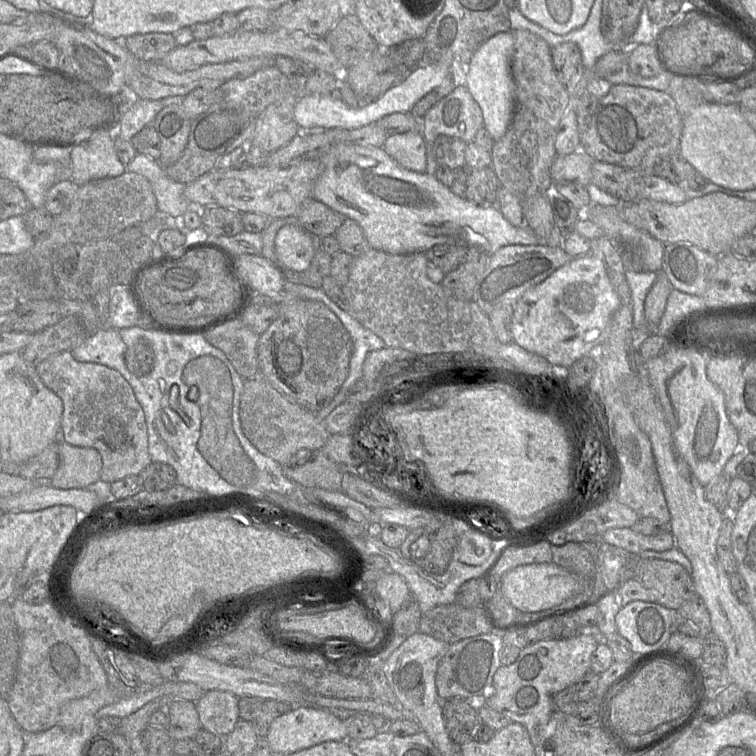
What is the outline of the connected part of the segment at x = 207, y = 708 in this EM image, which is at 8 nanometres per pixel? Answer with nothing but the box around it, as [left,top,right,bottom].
[196,692,240,736]

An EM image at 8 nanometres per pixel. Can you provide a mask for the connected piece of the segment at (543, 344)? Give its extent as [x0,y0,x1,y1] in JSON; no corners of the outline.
[512,253,619,367]

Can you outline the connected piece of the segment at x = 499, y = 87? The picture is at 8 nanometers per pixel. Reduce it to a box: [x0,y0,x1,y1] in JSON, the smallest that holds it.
[465,32,515,141]

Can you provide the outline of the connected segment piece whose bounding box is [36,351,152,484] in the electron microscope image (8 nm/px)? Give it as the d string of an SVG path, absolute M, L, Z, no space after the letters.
M63 351L43 360L36 366L36 371L45 386L52 390L58 397L60 397L63 402L61 429L63 430L65 442L72 446L94 448L100 453L102 458L100 480L112 484L113 482L121 480L127 476L139 475L147 466L152 463L148 451L147 425L143 409L138 403L131 386L118 371L99 363L79 362L73 358L71 351Z

